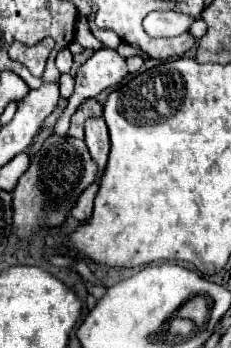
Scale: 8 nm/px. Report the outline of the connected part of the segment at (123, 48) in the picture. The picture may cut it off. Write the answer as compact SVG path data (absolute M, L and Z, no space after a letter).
M126 42L120 43L117 48L117 52L125 58L128 58L129 56L141 55L145 60L150 59L150 56L143 52L141 48L133 44L128 44Z

